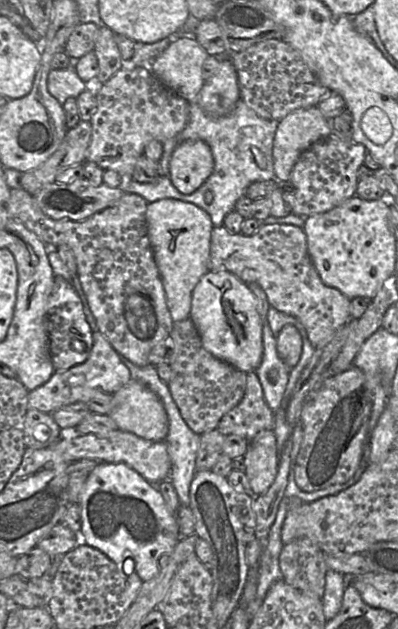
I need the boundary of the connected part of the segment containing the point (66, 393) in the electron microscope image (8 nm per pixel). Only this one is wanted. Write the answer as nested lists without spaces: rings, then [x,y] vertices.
[[[93,332],[93,346],[88,359],[66,371],[55,371],[52,377],[42,386],[28,391],[28,409],[37,409],[52,414],[57,409],[76,402],[87,403],[96,393],[113,394],[129,381],[131,372],[122,362],[119,354],[107,339],[99,332]]]

